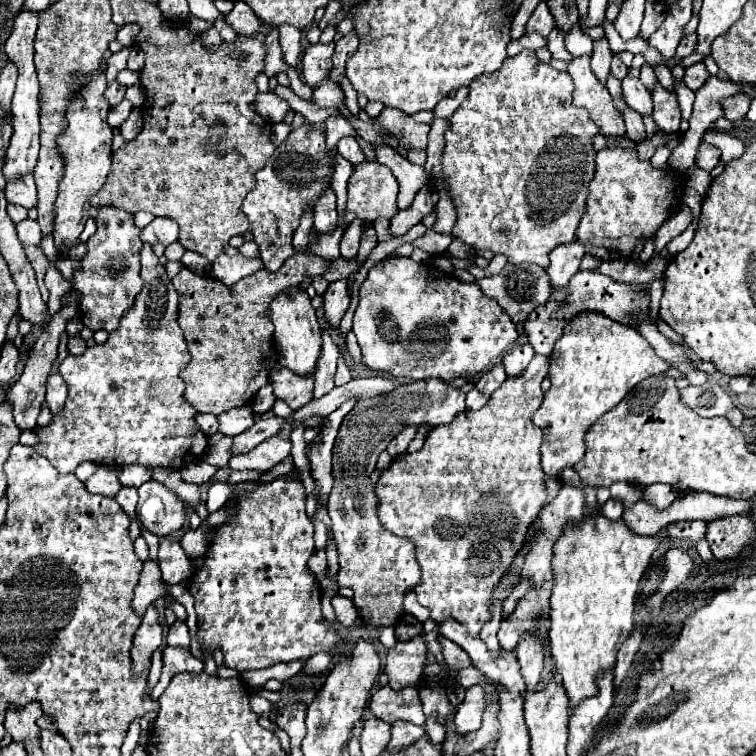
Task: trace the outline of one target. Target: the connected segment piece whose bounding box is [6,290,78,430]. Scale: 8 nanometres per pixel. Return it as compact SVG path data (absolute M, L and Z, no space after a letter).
M72 290L70 292L70 304L68 306L62 306L60 312L48 322L48 328L40 334L40 338L36 340L36 344L32 346L30 350L30 356L26 360L26 366L24 366L24 372L22 376L16 380L16 384L8 390L8 402L14 406L14 422L20 430L32 430L36 426L36 420L38 420L38 412L44 404L44 392L46 392L46 378L50 374L50 368L52 368L52 362L56 360L58 356L58 340L60 340L60 334L66 330L66 320L76 316L78 314L78 294Z

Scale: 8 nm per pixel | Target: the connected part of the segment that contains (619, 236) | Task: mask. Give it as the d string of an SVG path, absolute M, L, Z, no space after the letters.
M602 148L596 152L596 172L588 186L586 210L576 230L576 240L584 244L586 254L600 260L630 258L638 244L646 244L658 228L680 208L684 176L668 164L654 168L650 160L640 160L634 148Z

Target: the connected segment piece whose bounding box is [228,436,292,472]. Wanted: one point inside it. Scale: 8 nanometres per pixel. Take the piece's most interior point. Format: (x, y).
(274, 450)

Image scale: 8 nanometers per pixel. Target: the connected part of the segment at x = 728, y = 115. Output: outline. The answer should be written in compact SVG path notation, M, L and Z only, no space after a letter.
M734 94L734 98L726 98L726 102L722 102L722 110L724 110L724 118L730 122L738 122L744 120L748 108L750 108L752 98L748 94Z

